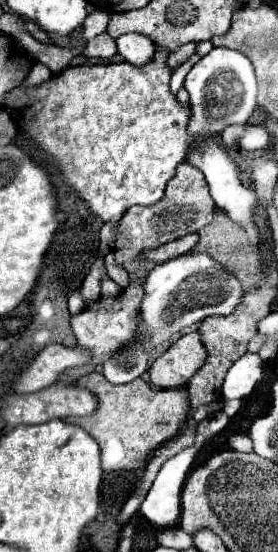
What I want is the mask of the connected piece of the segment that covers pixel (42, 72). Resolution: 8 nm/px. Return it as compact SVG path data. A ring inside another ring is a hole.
M35 65L35 69L29 71L29 75L25 79L25 85L39 85L49 77L51 77L51 71L45 65Z

